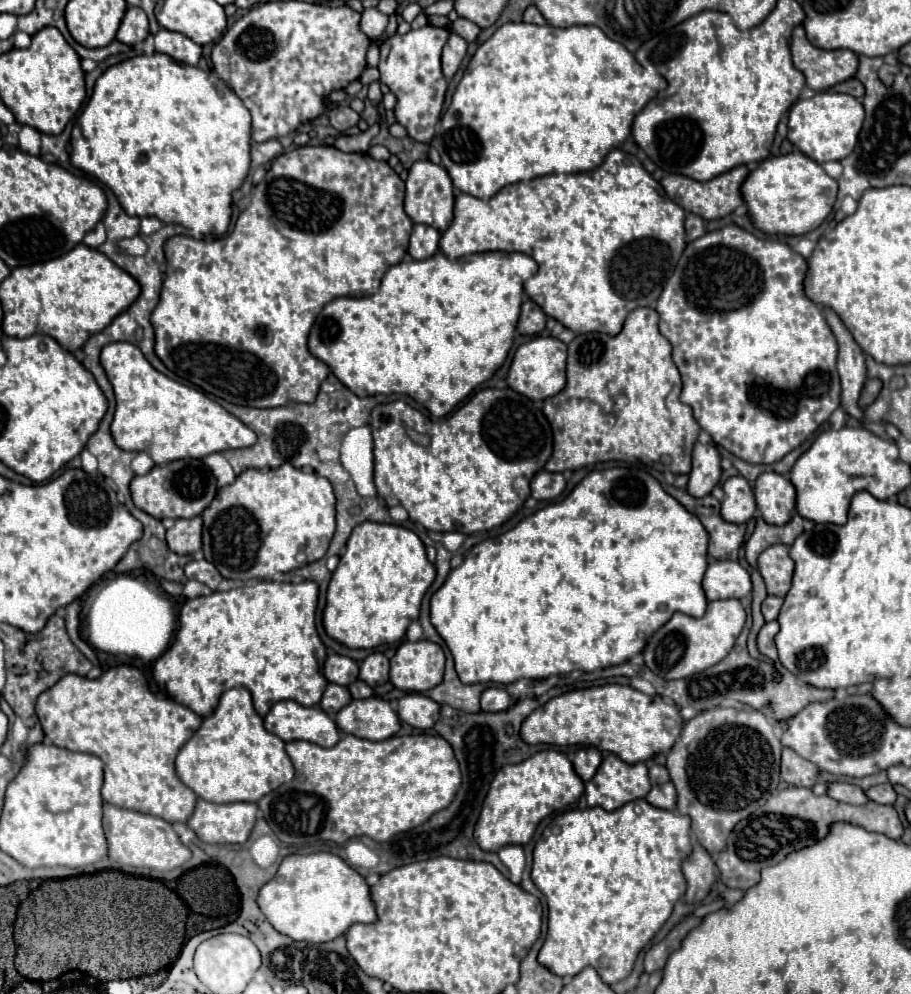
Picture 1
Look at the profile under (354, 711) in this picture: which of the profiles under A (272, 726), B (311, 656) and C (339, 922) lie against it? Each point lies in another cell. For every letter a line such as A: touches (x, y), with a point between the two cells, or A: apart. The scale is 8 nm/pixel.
A: touches (337, 726)
B: apart
C: apart

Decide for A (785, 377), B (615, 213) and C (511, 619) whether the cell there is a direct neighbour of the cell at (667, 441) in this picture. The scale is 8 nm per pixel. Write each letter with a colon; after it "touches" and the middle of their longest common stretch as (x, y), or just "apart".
A: touches (677, 369)
B: touches (622, 323)
C: touches (641, 465)

